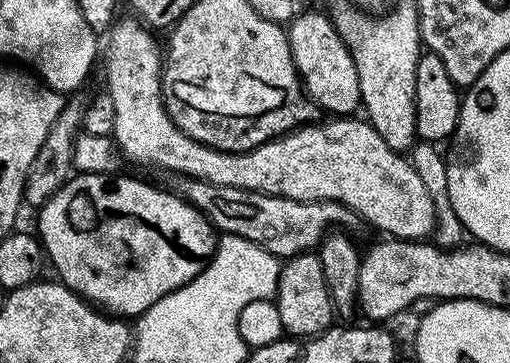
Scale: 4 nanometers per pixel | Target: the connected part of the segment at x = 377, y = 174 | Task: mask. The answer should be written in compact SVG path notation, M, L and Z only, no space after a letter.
M128 18L132 20L121 19L119 22L111 25L110 31L107 33L109 44L108 53L103 53L102 64L104 60L104 72L108 75L108 84L106 91L110 94L110 99L114 102L114 130L111 137L115 147L118 149L119 155L124 156L128 160L133 160L136 164L149 164L152 168L161 168L164 172L172 172L176 176L188 176L191 180L201 180L207 184L214 186L234 186L242 190L250 190L251 192L265 192L271 196L285 196L291 200L336 200L340 204L346 205L350 211L356 213L361 221L364 220L368 224L373 224L378 231L384 232L389 237L398 240L424 240L433 235L436 226L436 207L430 198L429 191L426 190L422 178L418 178L418 170L414 170L411 159L407 155L395 152L390 146L386 146L386 142L382 142L382 134L378 134L378 130L374 130L374 126L369 124L367 119L360 118L328 118L325 124L321 122L313 122L306 124L302 128L296 128L293 132L288 132L284 136L277 136L274 140L266 141L262 146L251 148L248 152L220 152L216 148L206 146L202 142L198 142L194 138L190 138L182 130L178 130L178 126L170 118L170 114L164 105L164 61L162 55L162 44L155 40L153 33L139 19Z

